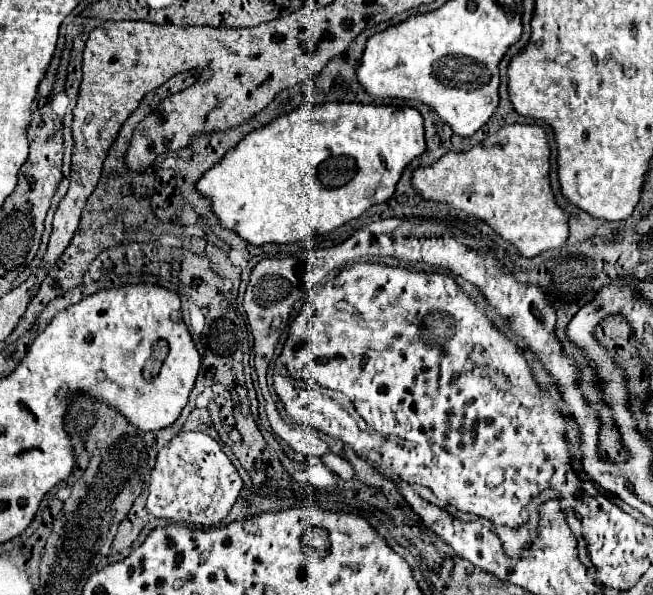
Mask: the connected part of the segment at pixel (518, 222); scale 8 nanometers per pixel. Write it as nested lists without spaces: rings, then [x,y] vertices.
[[[509,125],[499,129],[495,135],[491,135],[487,141],[481,145],[469,149],[469,151],[449,151],[441,159],[437,159],[433,165],[419,167],[413,173],[413,187],[423,199],[439,201],[453,205],[457,209],[463,209],[471,213],[477,219],[487,221],[505,241],[511,241],[517,245],[523,257],[535,257],[547,249],[555,249],[567,241],[569,235],[569,213],[563,211],[555,195],[551,191],[549,183],[549,163],[551,149],[549,149],[549,139],[543,127],[539,125]]]

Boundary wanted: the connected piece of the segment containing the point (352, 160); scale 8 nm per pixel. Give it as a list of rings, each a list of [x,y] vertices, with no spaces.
[[[307,103],[243,137],[233,151],[229,151],[197,181],[197,191],[211,199],[211,207],[221,225],[235,231],[251,245],[293,243],[313,231],[329,233],[359,217],[371,205],[387,201],[407,163],[423,155],[423,151],[425,125],[421,113],[413,107]]]

